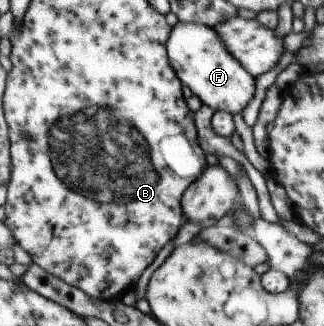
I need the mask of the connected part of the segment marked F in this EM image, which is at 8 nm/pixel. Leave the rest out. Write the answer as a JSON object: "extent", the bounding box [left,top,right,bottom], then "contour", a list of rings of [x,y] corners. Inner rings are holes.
{"extent":[168,22,257,114],"contour":[[[180,22],[168,42],[169,60],[184,86],[189,86],[205,105],[216,111],[241,114],[257,96],[257,77],[235,58],[215,27],[201,23]]]}

